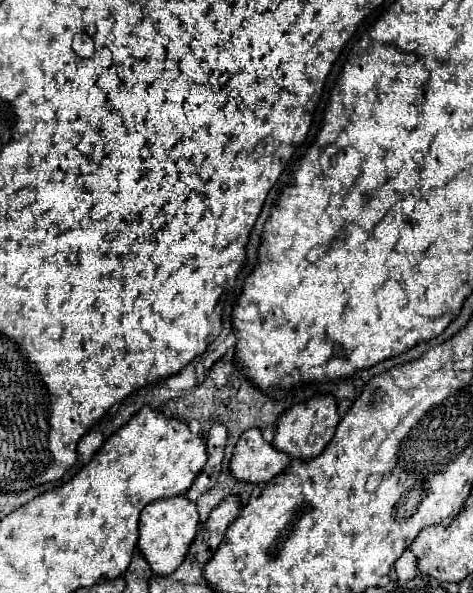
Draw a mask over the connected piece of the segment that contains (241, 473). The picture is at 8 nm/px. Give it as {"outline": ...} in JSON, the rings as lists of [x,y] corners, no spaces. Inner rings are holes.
{"outline":[[[247,430],[235,444],[229,470],[231,476],[241,482],[259,484],[269,482],[271,478],[281,474],[287,468],[289,460],[291,458],[287,454],[277,452],[263,440],[261,430]]]}

